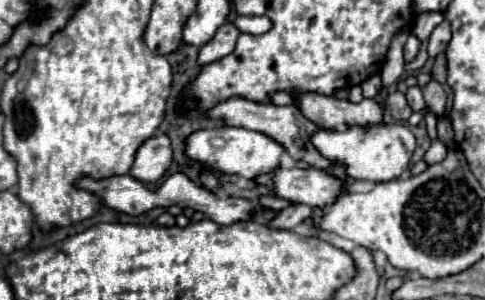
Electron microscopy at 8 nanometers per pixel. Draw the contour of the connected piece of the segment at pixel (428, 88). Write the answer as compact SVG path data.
M432 79L428 85L422 87L422 93L424 93L424 101L426 101L424 111L434 113L436 117L444 115L444 111L446 111L446 91L444 91L444 87L438 81Z

